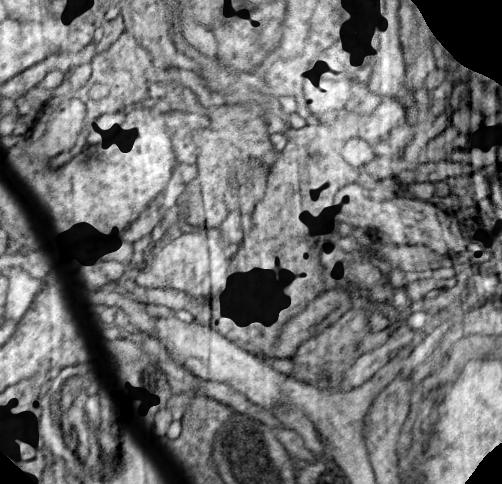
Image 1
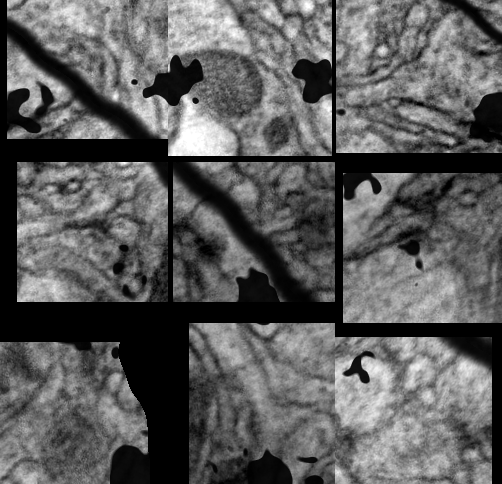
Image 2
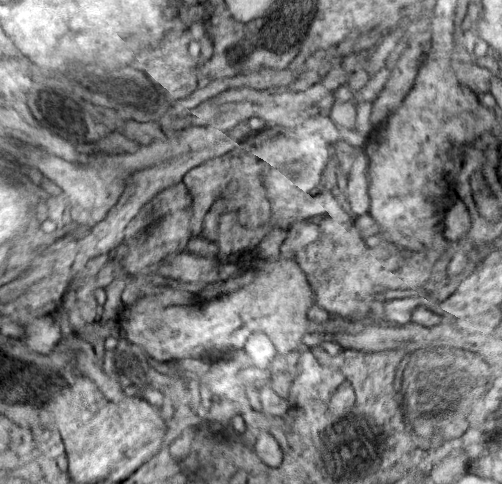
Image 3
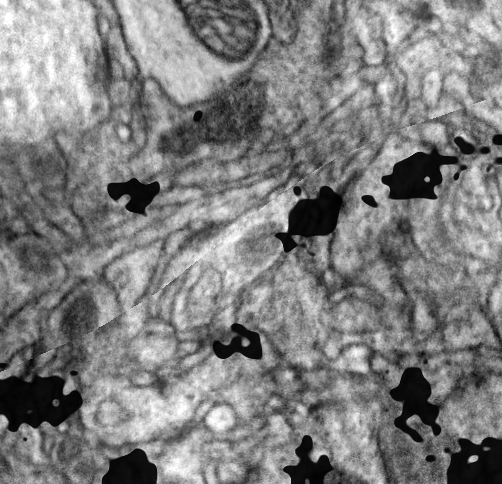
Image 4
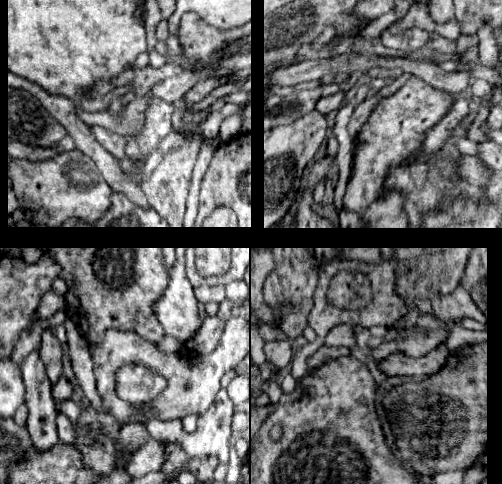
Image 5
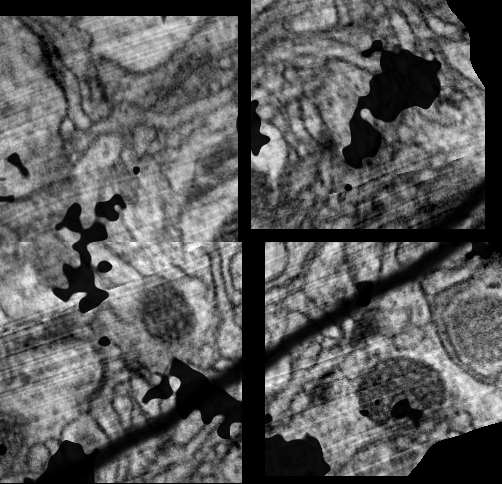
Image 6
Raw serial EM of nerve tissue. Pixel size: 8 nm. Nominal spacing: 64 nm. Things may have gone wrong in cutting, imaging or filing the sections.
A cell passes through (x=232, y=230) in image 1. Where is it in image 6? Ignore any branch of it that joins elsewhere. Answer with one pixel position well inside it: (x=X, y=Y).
(x=326, y=281)

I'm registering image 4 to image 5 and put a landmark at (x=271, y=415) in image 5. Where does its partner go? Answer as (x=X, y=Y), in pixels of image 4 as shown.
(x=280, y=448)

